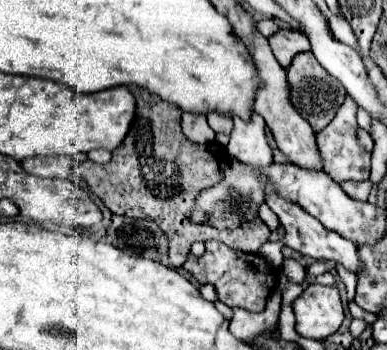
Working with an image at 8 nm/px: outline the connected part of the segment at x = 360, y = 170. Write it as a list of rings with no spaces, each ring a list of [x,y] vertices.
[[[345,98],[343,106],[339,108],[337,116],[331,120],[327,128],[317,132],[317,146],[321,148],[323,158],[323,172],[329,174],[337,184],[347,180],[369,180],[369,164],[371,164],[371,152],[361,148],[357,138],[357,104],[353,100]]]

